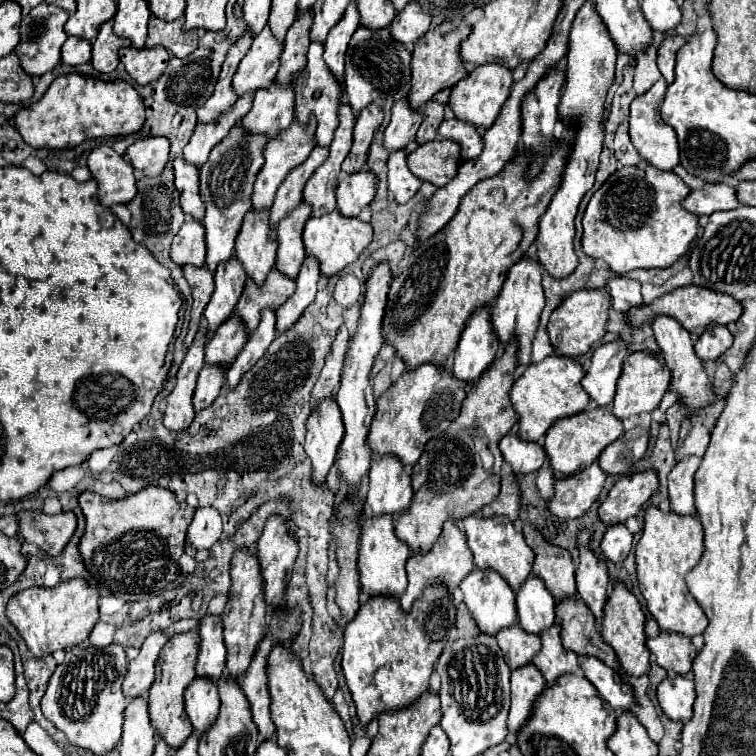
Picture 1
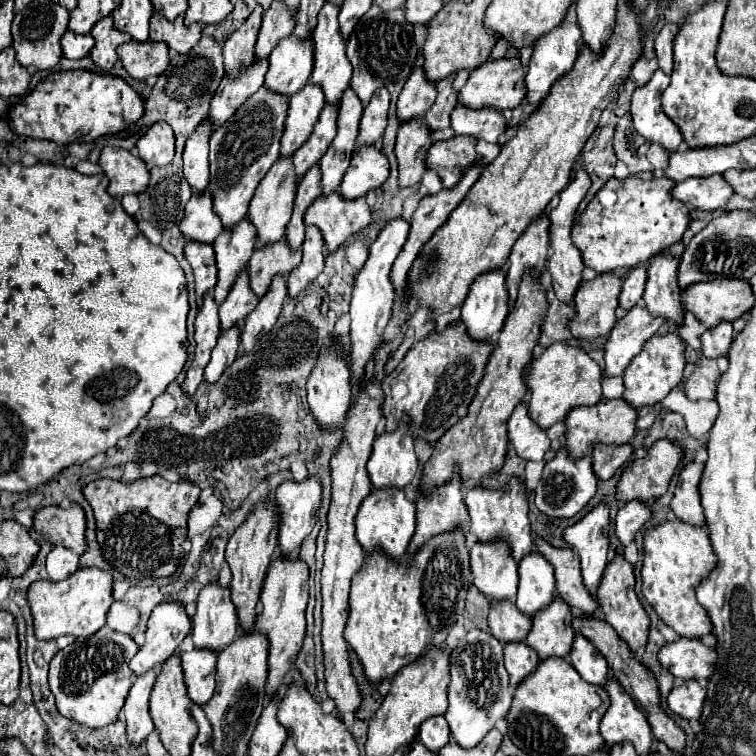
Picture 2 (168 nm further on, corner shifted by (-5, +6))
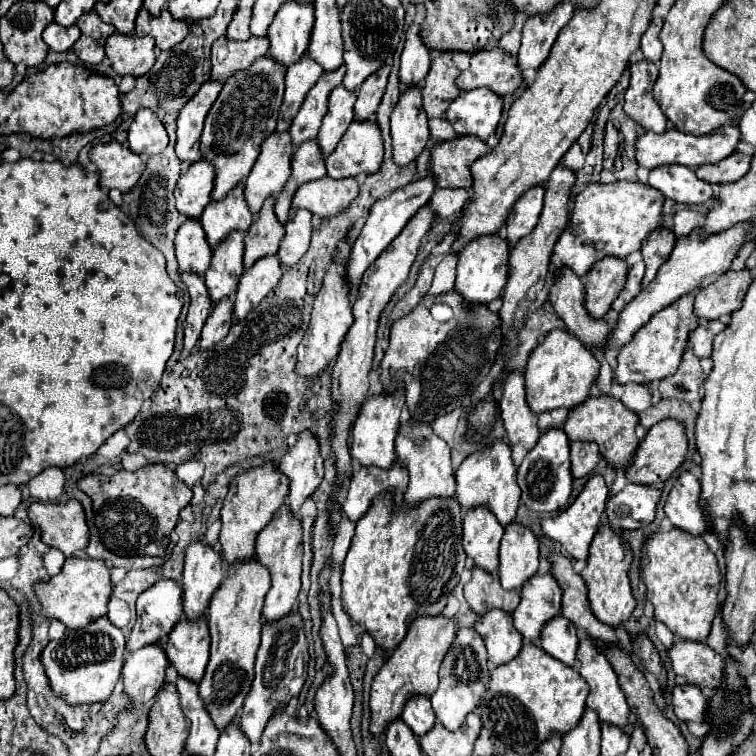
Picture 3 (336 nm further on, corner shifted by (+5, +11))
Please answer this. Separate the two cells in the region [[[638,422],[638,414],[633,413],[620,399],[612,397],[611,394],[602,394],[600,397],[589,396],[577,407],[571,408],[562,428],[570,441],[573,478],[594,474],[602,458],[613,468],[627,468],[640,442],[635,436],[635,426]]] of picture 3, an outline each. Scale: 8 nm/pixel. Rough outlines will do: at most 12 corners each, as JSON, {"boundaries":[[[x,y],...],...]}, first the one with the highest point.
{"boundaries":[[[611,394],[571,408],[570,442],[597,443],[613,468],[638,447],[638,414]],[[570,442],[573,478],[594,474],[602,456],[597,443]]]}

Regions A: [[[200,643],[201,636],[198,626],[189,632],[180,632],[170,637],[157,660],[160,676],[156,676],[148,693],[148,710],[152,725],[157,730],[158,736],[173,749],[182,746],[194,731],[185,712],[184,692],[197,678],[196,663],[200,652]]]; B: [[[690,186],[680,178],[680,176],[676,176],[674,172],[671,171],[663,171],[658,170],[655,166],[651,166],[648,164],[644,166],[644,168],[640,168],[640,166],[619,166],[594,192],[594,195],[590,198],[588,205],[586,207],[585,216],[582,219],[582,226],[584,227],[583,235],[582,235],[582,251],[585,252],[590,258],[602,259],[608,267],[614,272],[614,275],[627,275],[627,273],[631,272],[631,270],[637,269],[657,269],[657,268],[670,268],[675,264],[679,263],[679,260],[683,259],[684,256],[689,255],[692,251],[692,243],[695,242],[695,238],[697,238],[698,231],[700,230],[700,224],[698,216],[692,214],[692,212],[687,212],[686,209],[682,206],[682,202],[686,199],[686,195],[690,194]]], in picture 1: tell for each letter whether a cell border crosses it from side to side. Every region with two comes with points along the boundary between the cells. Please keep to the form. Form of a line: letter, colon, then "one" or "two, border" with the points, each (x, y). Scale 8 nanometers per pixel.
A: one
B: one

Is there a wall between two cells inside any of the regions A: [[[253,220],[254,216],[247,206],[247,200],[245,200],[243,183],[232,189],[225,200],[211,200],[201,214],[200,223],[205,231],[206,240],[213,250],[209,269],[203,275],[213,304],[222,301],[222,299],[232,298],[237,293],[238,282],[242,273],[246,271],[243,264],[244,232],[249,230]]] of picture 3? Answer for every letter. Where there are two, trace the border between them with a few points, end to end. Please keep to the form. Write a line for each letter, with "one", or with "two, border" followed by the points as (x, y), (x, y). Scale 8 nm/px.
A: two, border (243, 232), (233, 232), (213, 250)

